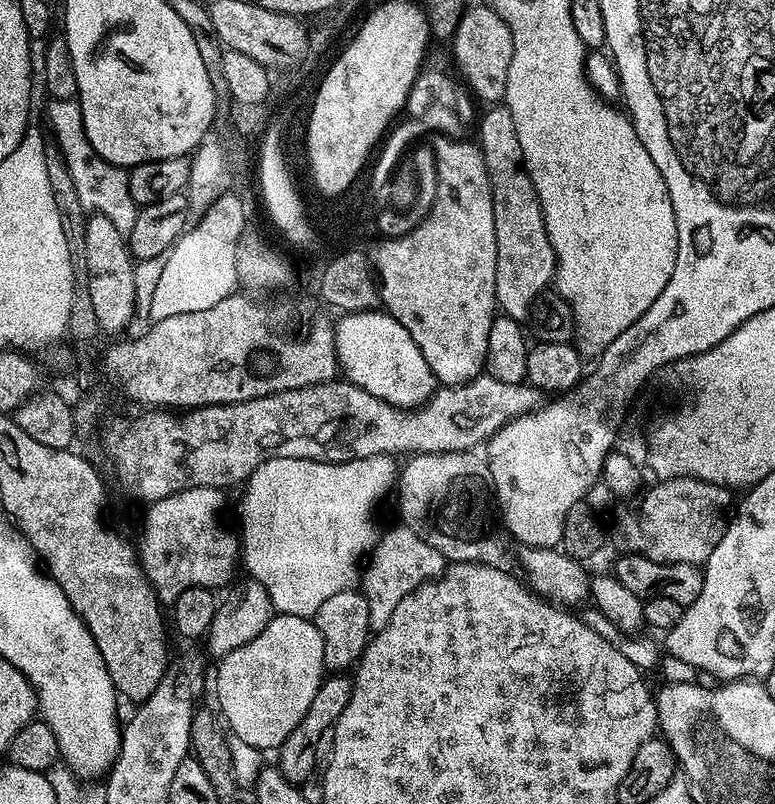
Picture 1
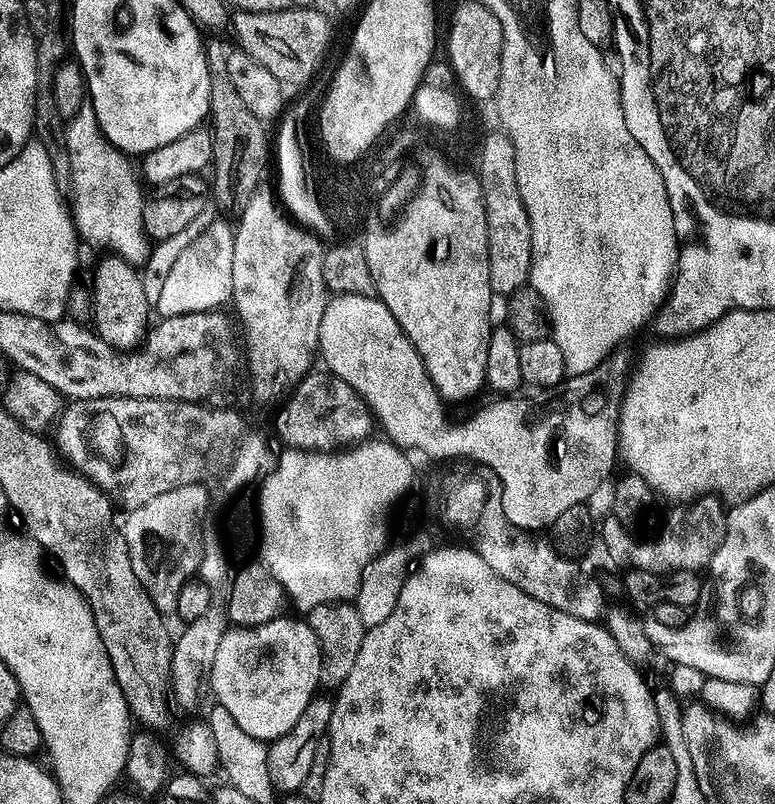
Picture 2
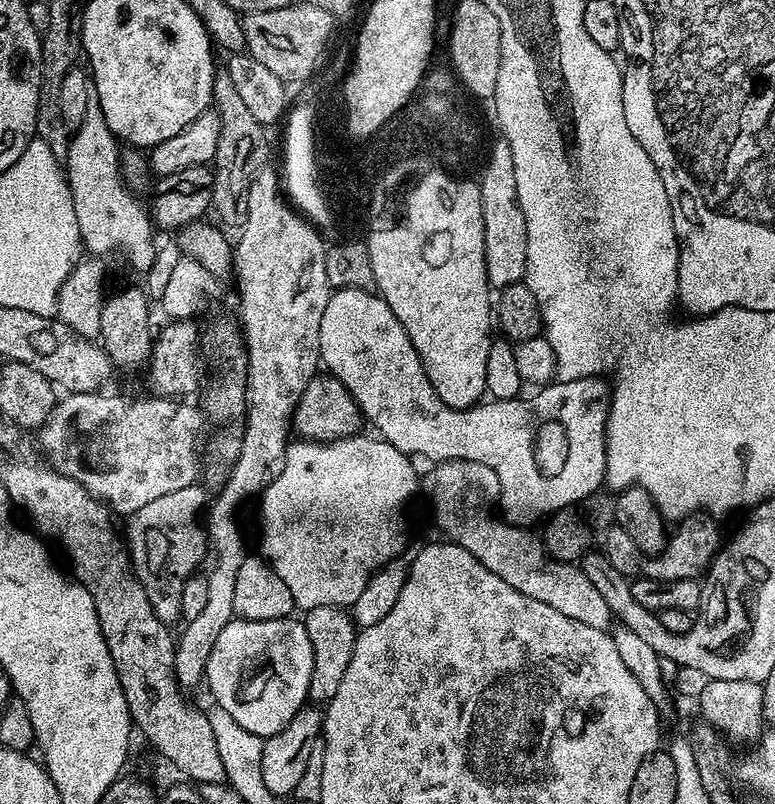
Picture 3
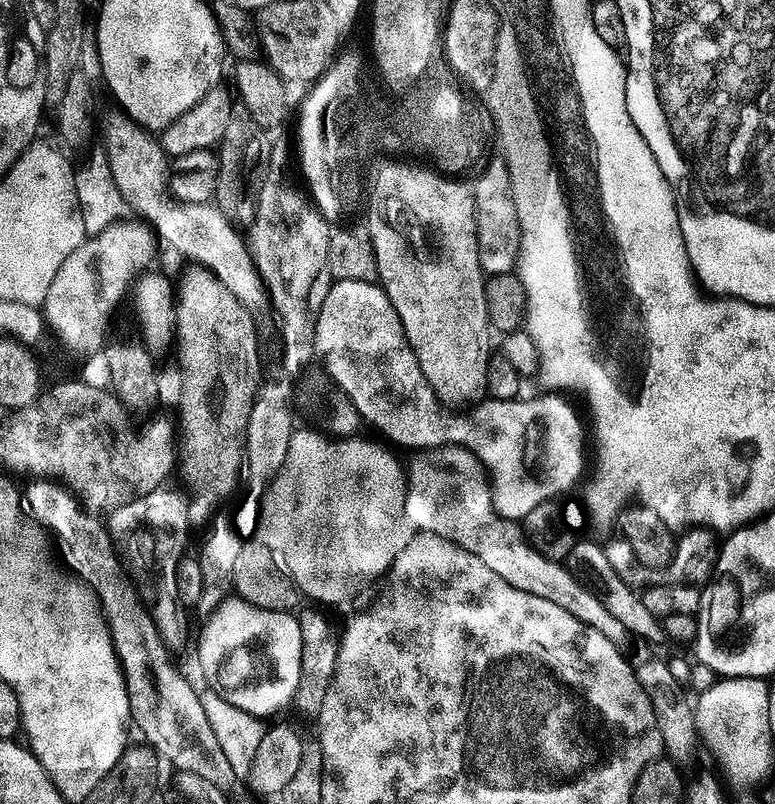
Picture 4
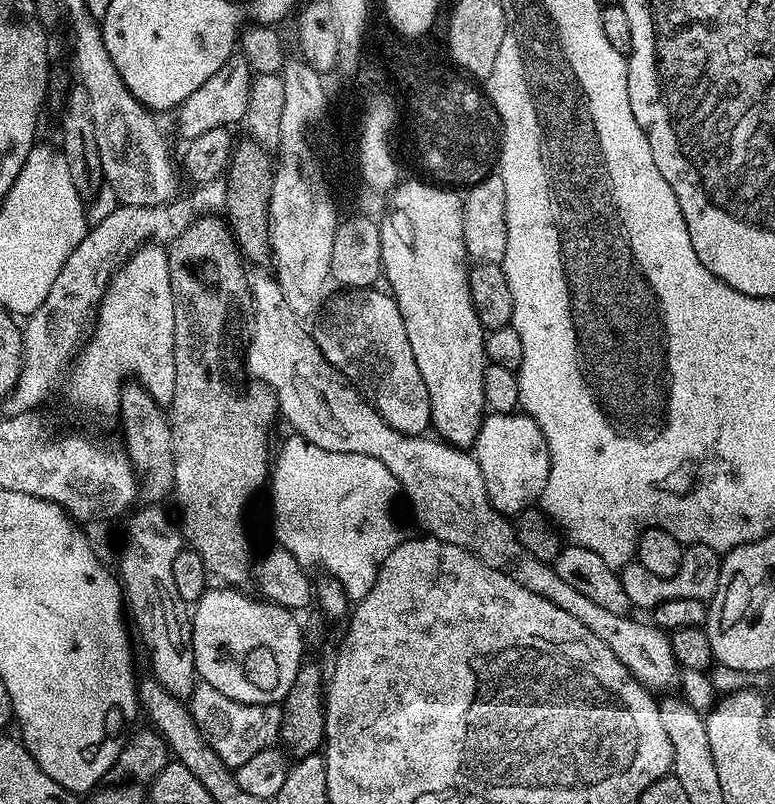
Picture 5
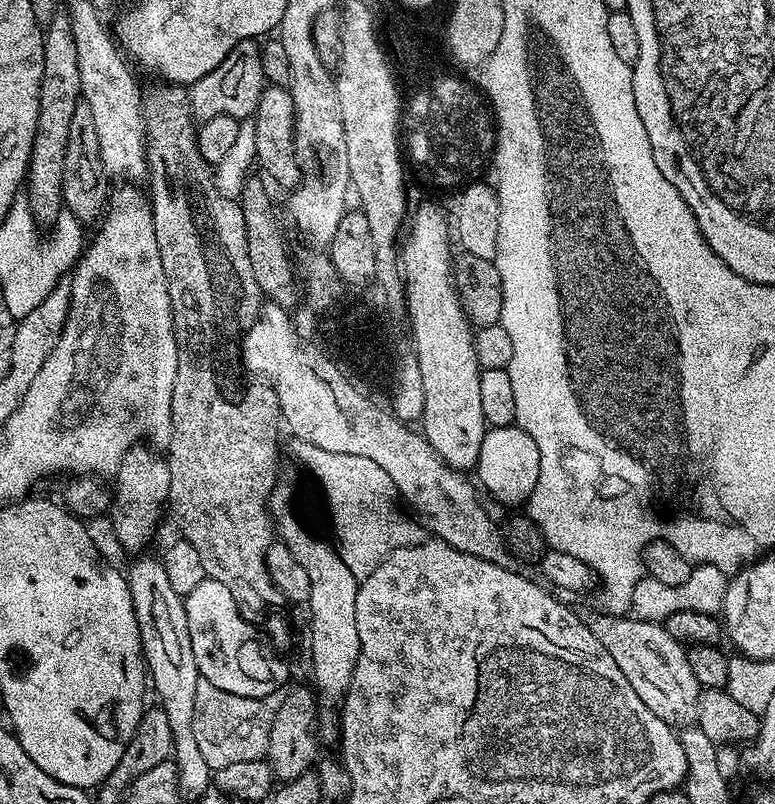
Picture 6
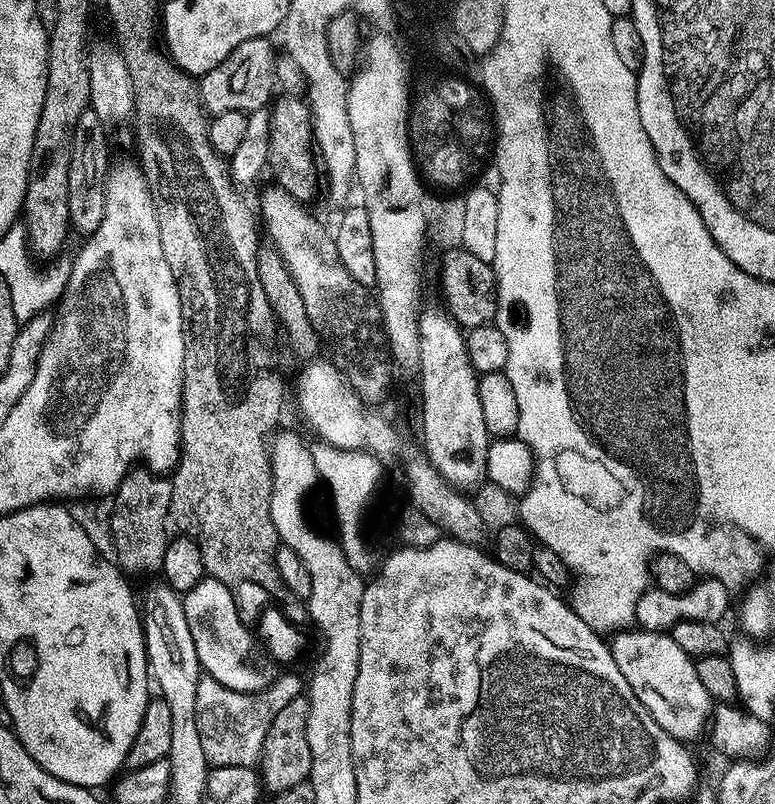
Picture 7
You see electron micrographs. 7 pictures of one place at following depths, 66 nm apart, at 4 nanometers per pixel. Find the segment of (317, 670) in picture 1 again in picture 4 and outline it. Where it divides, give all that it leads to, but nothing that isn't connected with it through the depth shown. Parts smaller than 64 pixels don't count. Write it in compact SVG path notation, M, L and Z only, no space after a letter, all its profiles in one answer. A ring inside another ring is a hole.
M232 594L223 600L215 611L209 614L205 622L206 624L198 640L198 662L202 674L207 680L206 684L230 704L234 704L234 706L259 718L267 718L266 716L274 714L284 707L287 709L291 705L291 700L298 686L298 680L301 677L302 634L299 617L292 612L264 610L262 607L254 606L252 603L248 603L239 596Z

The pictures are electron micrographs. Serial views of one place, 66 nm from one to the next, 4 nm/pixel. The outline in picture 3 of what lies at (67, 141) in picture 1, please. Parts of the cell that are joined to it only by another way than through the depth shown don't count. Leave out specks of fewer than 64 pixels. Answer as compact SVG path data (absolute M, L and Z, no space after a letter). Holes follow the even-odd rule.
M89 103L86 118L75 125L73 132L76 133L68 144L68 160L66 156L66 179L72 191L83 247L98 252L98 249L113 244L116 248L125 248L129 257L145 255L146 250L154 248L154 224L136 201L137 193L124 179L122 158L118 152L116 154L117 139L106 126L99 104Z

